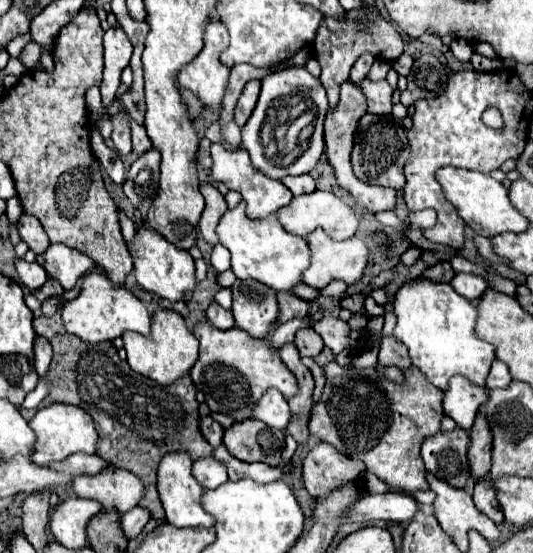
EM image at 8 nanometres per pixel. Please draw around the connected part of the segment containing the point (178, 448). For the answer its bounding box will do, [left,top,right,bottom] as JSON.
[34,302,212,524]

